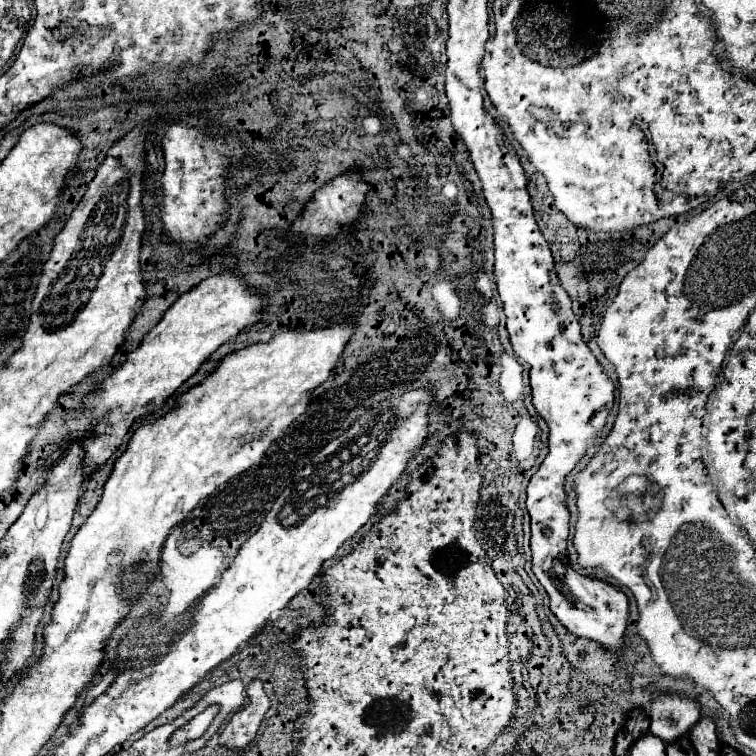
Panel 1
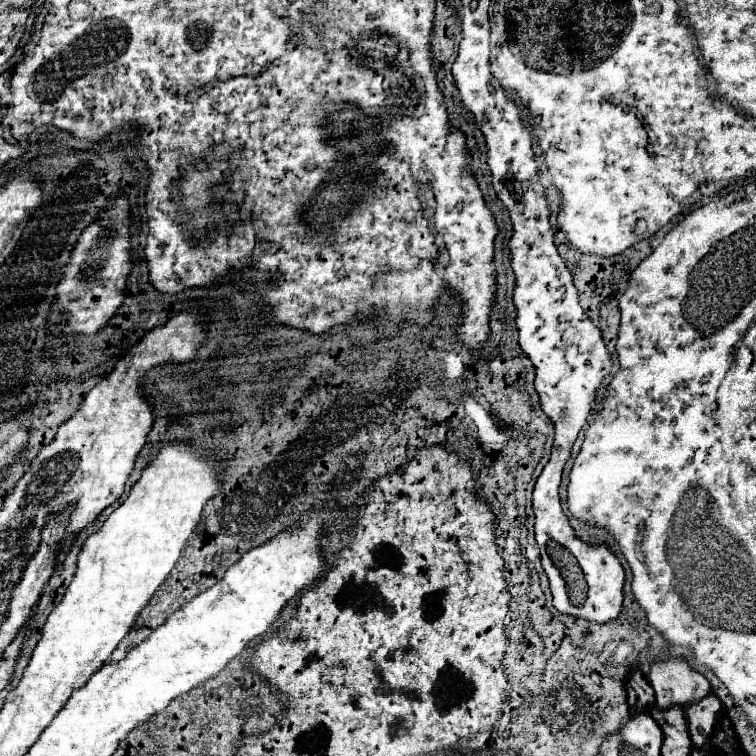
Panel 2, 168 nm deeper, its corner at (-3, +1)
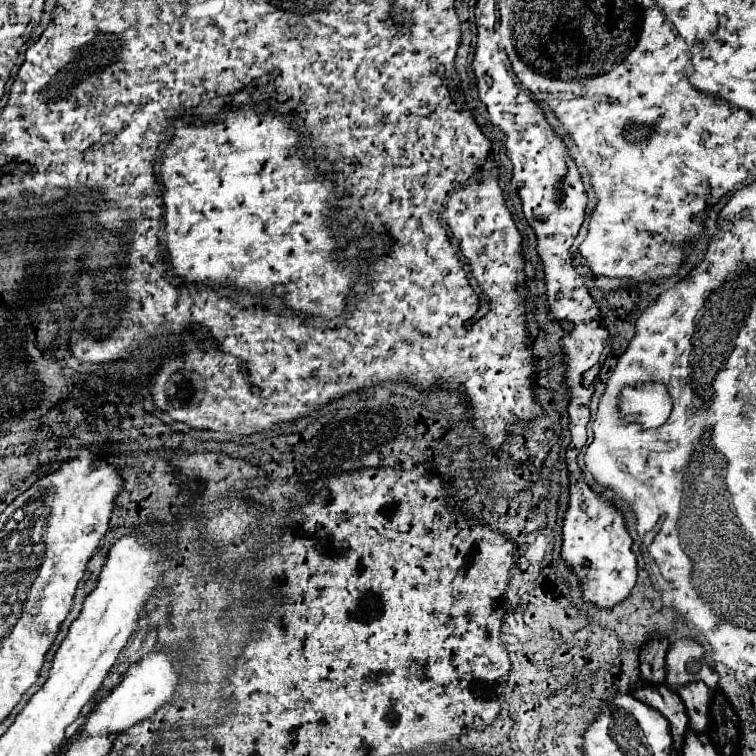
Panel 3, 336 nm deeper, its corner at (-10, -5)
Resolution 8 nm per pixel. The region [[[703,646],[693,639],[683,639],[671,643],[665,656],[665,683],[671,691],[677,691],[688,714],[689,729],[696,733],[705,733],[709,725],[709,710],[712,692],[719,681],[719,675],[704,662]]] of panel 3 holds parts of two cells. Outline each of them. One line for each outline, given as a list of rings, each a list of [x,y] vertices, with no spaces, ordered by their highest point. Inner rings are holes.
[[[694,638],[671,643],[665,656],[667,688],[678,691],[678,688],[690,683],[703,683],[710,689],[716,688],[719,675],[704,662],[704,649]]]
[[[690,683],[678,688],[678,696],[686,707],[689,729],[696,733],[705,733],[709,725],[709,710],[713,689],[703,683]]]

